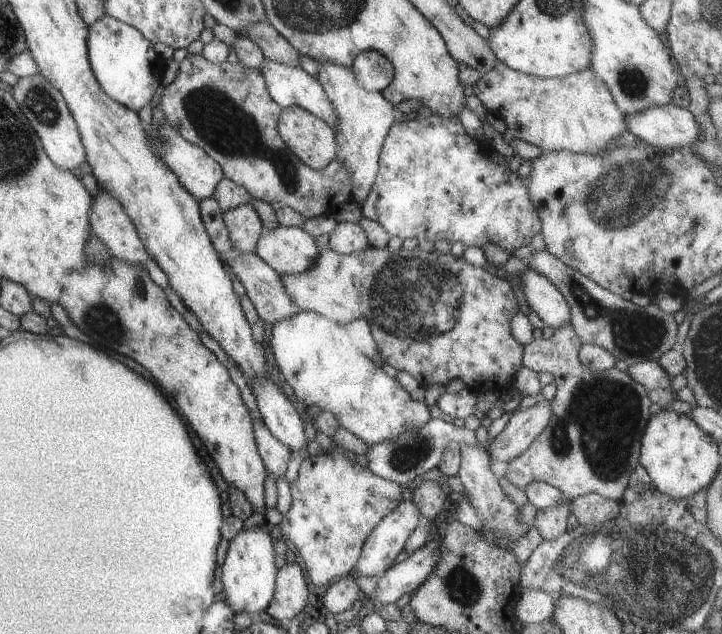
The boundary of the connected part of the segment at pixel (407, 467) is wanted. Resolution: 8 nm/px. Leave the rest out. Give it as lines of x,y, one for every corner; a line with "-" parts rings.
505,412
500,418
494,420
488,428
488,440
480,443
476,438
476,433
472,429
466,427
457,427
452,423
447,423
442,419
430,419
424,422
424,426
420,430
406,430
404,434
396,436
394,440
386,440
386,442
378,442
374,446
369,447
365,456
368,460
368,468
378,474
378,476
394,481
398,484
405,484
414,481
418,476
429,472
438,466
444,448
452,442
461,444
472,444
472,446
482,446
487,449
490,442
504,429
506,423
512,417
513,412

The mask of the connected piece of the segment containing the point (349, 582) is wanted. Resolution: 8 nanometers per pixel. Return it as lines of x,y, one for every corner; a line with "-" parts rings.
352,574
340,577
338,581
333,581
324,594
325,610
332,613
345,612
351,609
359,600
360,587
355,582

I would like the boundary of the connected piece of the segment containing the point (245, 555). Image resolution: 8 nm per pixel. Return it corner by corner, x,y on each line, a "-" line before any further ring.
250,526
240,531
232,540
222,566
221,581
224,585
223,597
235,614
248,612
257,617
259,612
270,604
275,592
275,580
278,569
274,564
276,541
270,536
270,532
264,532
262,526

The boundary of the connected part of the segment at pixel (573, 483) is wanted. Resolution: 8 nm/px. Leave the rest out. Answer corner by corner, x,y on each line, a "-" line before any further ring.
566,324
554,331
548,339
533,338
524,348
523,366
530,370
544,371
554,375
557,392
552,399
552,416
542,432
528,445
528,448
513,458
506,466
506,475
516,488
525,490
526,484
544,482
554,486
569,499
598,492
604,498
620,501
629,486
630,475
640,465
641,438
650,415
648,389
630,378
627,372
612,367
602,372
586,368
578,358
582,341
572,324

